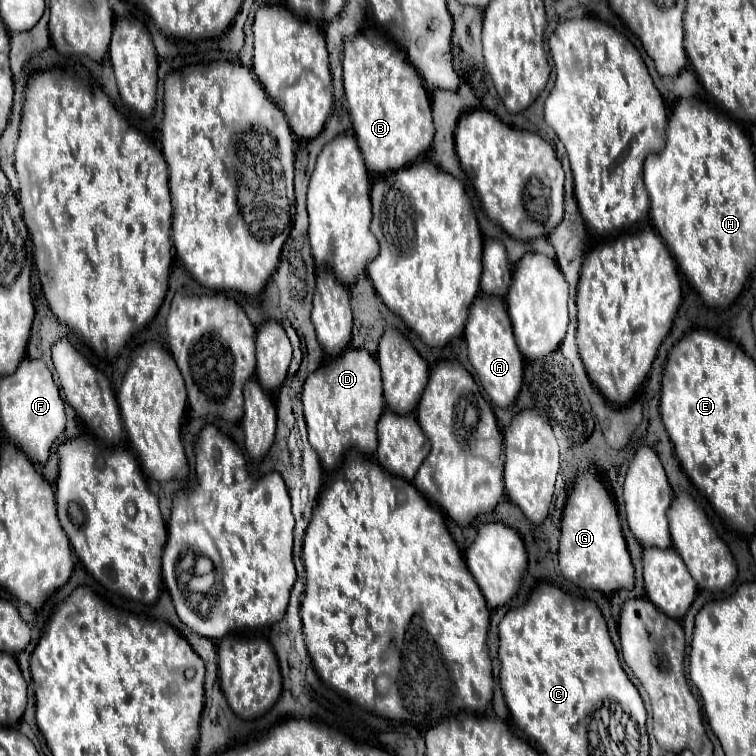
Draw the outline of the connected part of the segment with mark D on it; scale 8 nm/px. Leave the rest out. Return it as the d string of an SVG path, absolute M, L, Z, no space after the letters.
M349 347L341 357L325 361L303 389L303 413L309 431L309 443L319 453L323 469L331 471L339 465L343 453L349 449L359 449L371 455L377 449L377 421L383 413L383 389L381 389L381 369L377 369L377 359L367 353L367 349Z

